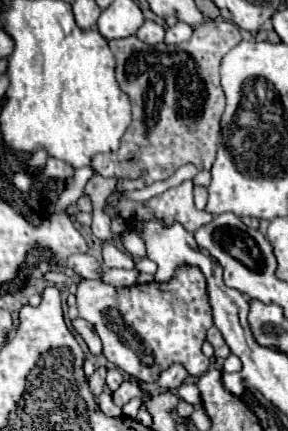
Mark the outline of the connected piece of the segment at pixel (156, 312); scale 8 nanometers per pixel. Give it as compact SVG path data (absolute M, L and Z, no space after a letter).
M180 267L176 275L168 283L142 283L134 287L112 287L104 281L80 281L78 291L78 313L82 319L94 325L96 333L102 339L102 355L120 367L124 373L136 377L138 381L154 383L160 373L172 363L182 363L186 371L194 377L200 377L210 361L202 353L202 345L206 341L206 331L212 327L212 311L206 295L206 279L196 267Z

